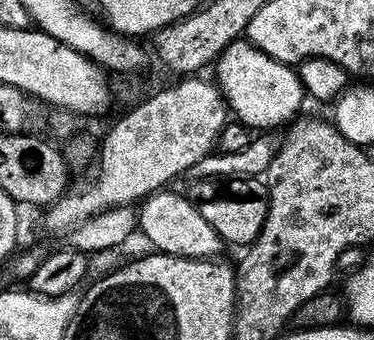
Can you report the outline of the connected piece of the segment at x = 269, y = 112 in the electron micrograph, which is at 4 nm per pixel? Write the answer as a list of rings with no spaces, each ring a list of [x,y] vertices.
[[[249,41],[230,42],[219,53],[214,70],[214,81],[230,113],[252,131],[271,132],[276,129],[274,126],[286,127],[302,111],[299,109],[305,91],[298,73],[288,63],[273,60],[273,56],[261,52]]]

